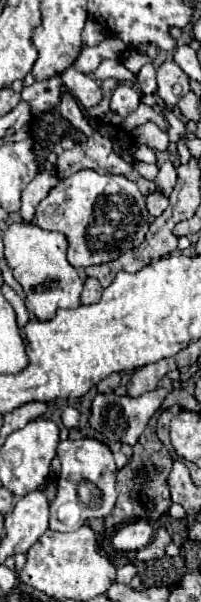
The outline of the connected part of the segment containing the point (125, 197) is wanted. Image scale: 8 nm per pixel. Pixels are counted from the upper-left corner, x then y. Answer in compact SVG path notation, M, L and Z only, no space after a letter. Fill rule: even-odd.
M80 170L66 180L60 180L50 194L36 208L36 224L42 230L62 232L68 238L68 262L74 268L86 268L96 264L106 264L116 260L120 254L134 250L142 244L148 232L148 210L144 204L144 196L138 186L124 176L100 176L94 170Z

